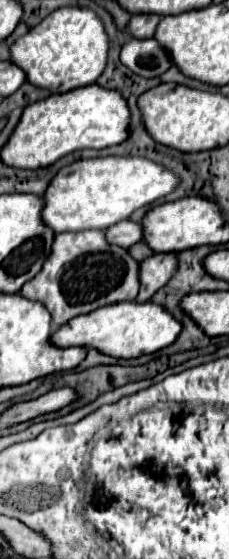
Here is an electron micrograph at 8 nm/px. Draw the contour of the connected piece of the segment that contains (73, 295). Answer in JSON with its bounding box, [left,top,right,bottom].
[18,230,140,330]

